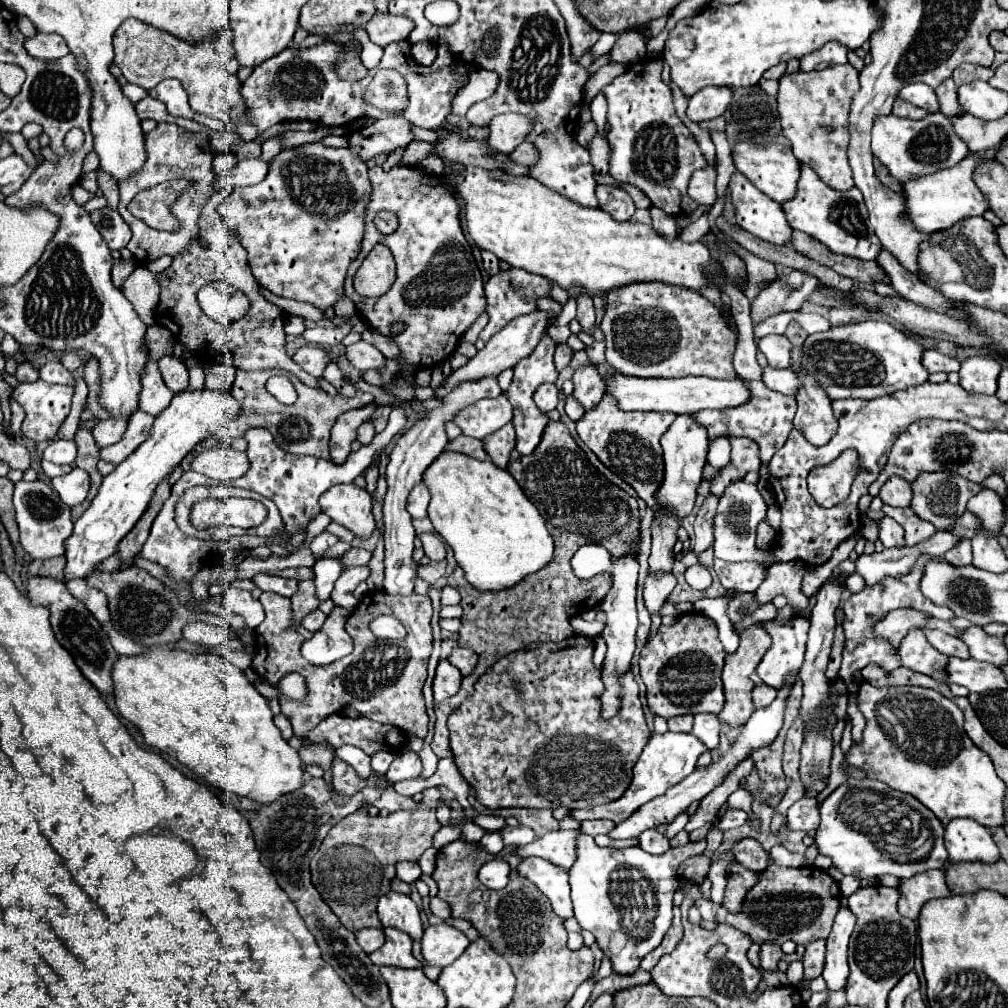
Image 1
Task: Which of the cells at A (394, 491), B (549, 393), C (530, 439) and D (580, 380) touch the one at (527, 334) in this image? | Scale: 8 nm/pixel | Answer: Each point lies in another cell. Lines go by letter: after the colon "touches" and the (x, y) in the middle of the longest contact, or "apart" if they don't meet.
A: touches (467, 380)
B: apart
C: touches (531, 353)
D: apart

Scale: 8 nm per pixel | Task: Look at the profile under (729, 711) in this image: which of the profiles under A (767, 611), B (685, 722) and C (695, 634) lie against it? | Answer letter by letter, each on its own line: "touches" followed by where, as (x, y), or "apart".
A: touches (750, 626)
B: apart
C: touches (722, 685)

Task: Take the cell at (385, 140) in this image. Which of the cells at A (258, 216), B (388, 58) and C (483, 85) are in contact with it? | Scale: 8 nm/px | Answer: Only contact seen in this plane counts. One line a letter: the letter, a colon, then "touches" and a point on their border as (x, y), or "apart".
A: touches (357, 153)
B: touches (408, 119)
C: apart

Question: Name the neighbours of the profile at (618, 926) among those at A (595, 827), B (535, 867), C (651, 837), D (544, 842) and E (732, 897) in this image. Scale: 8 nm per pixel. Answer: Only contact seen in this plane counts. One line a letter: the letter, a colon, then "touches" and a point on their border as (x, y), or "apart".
A: touches (587, 834)
B: touches (569, 893)
C: touches (654, 854)
D: touches (576, 852)
E: apart

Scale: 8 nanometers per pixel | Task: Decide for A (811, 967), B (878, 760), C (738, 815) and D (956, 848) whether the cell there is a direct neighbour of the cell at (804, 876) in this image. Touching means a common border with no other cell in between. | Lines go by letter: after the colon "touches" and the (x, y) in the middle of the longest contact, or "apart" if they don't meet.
A: touches (815, 939)
B: apart
C: apart
D: apart

